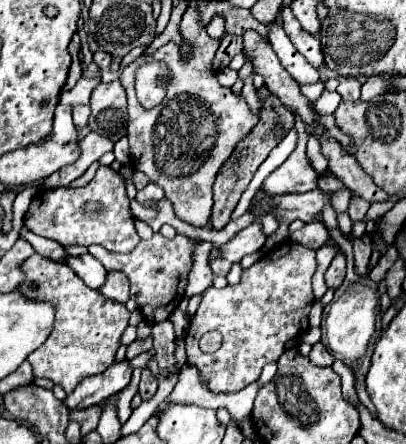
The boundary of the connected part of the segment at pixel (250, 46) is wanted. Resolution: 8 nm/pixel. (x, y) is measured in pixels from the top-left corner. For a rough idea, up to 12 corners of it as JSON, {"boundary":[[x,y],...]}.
{"boundary":[[246,30],[244,50],[252,56],[266,88],[310,136],[320,136],[320,114],[276,52],[254,30]]}

